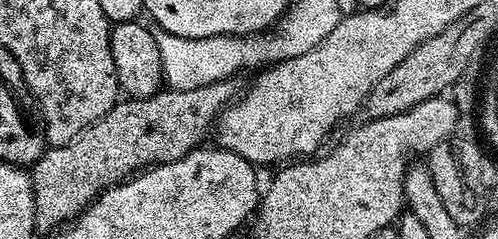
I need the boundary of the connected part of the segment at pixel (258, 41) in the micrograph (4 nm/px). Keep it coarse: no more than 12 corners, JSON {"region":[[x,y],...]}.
{"region":[[151,31],[165,83],[189,90],[284,61],[268,32]]}

